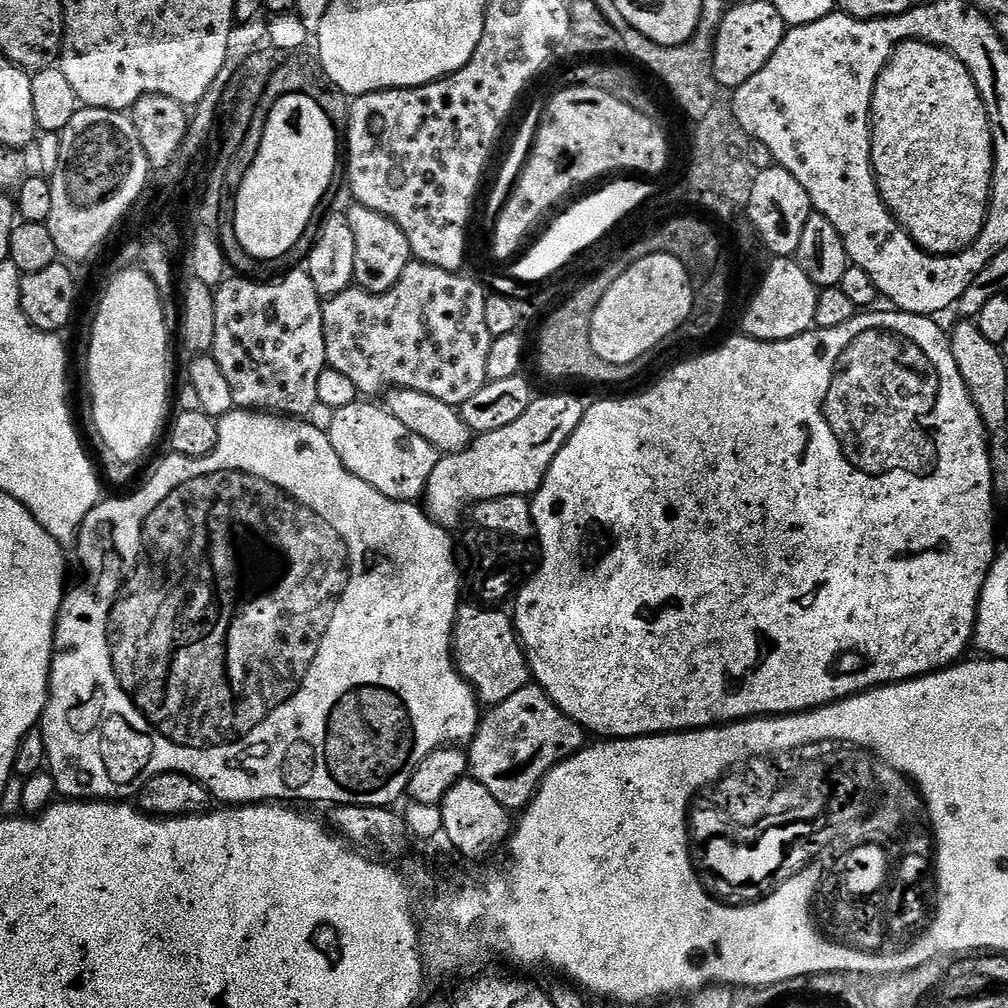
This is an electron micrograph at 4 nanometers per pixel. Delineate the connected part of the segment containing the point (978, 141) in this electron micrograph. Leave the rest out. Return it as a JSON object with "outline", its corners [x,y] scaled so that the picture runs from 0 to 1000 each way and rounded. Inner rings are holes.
{"outline":[[[900,40],[891,45],[889,53],[881,59],[881,64],[875,69],[865,94],[865,167],[869,171],[869,184],[878,204],[916,250],[924,250],[927,254],[947,254],[949,250],[957,250],[970,232],[974,232],[974,224],[980,215],[980,202],[984,199],[984,166],[987,160],[984,122],[970,85],[957,63],[946,53],[929,44],[921,44],[918,40]]]}

